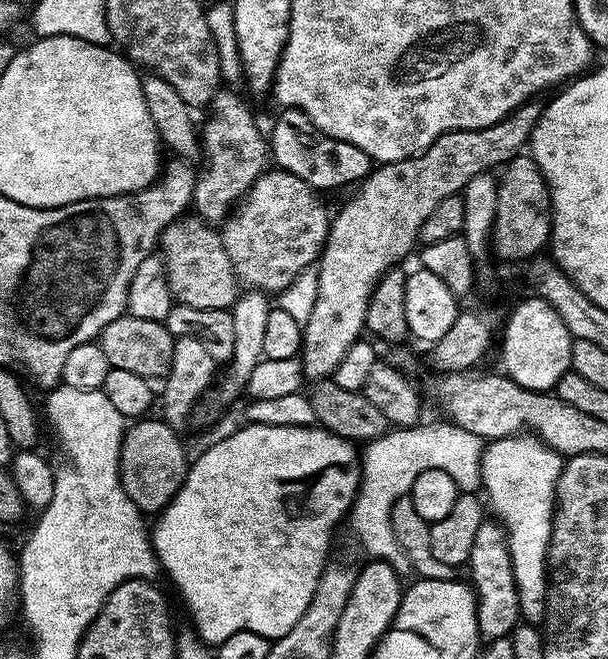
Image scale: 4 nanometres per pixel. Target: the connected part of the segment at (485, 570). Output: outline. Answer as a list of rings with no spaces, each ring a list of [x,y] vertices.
[[[485,519],[484,524],[478,526],[478,535],[474,537],[474,547],[470,549],[466,571],[472,575],[470,587],[476,593],[476,617],[481,637],[485,641],[511,637],[512,631],[522,620],[520,599],[510,562],[508,534],[495,519]]]

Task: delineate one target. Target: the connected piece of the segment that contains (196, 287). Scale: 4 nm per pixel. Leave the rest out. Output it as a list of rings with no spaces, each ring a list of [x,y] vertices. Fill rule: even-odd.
[[[185,214],[164,228],[158,248],[168,269],[168,285],[177,304],[202,310],[231,309],[238,295],[238,281],[221,233],[196,214]]]

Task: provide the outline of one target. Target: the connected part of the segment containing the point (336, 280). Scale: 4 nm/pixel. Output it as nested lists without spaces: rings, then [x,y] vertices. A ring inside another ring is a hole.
[[[539,99],[527,100],[494,126],[461,132],[443,132],[425,152],[419,152],[416,156],[407,156],[406,159],[398,162],[380,164],[373,167],[372,171],[364,177],[359,187],[355,189],[357,192],[353,194],[352,201],[337,216],[335,213],[331,217],[328,240],[324,244],[323,252],[320,253],[316,272],[318,298],[314,302],[314,310],[310,310],[310,318],[302,325],[304,344],[300,347],[298,357],[300,371],[304,373],[305,381],[317,382],[331,378],[342,363],[342,358],[346,358],[350,346],[354,346],[354,342],[365,335],[368,322],[366,310],[370,306],[372,291],[391,268],[401,263],[400,259],[412,247],[413,249],[417,247],[422,222],[430,218],[434,206],[438,206],[442,198],[463,193],[466,182],[470,182],[474,174],[499,169],[509,164],[515,156],[521,155],[529,147],[543,112],[544,104]]]

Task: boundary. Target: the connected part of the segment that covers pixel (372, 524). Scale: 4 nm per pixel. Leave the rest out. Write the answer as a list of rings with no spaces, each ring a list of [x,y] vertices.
[[[421,422],[414,428],[392,428],[376,440],[367,441],[362,452],[360,466],[360,491],[352,504],[350,524],[352,532],[360,539],[366,557],[384,560],[394,571],[404,574],[409,571],[407,555],[391,526],[391,510],[396,499],[407,496],[414,486],[414,478],[422,470],[441,468],[454,478],[460,492],[476,492],[481,487],[480,463],[484,457],[485,441],[478,434],[459,428],[454,423],[427,424]]]

